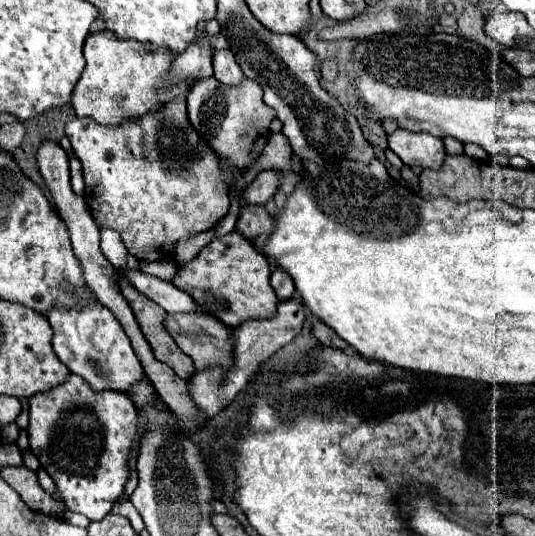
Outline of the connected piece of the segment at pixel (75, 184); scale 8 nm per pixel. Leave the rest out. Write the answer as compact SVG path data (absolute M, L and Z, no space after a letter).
M70 152L70 180L72 180L72 190L76 194L82 194L84 192L82 166L80 166L80 160L74 156L74 152Z

